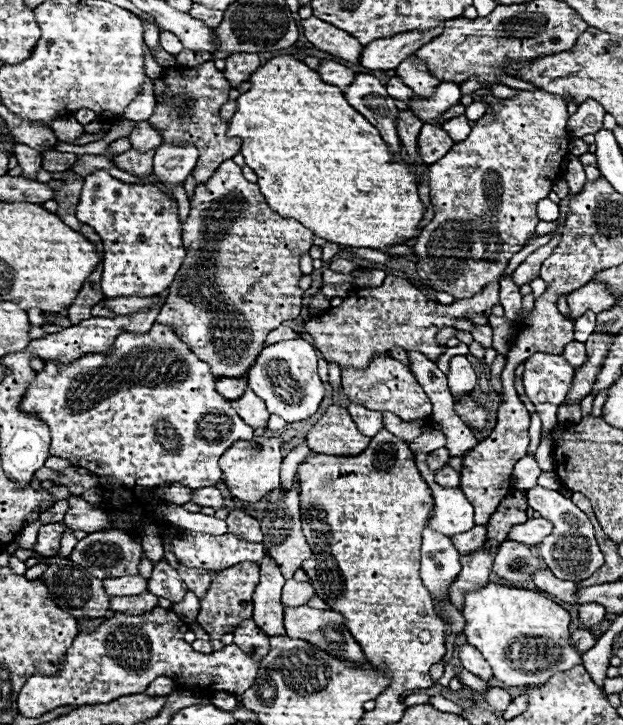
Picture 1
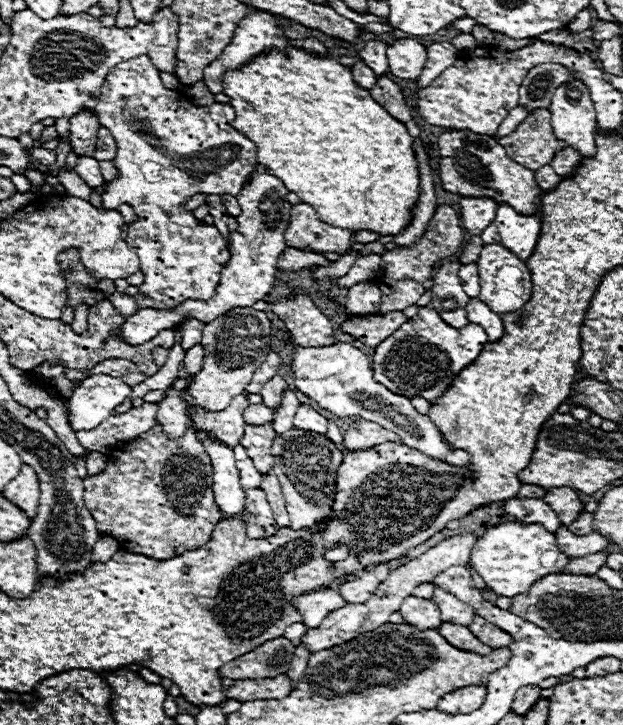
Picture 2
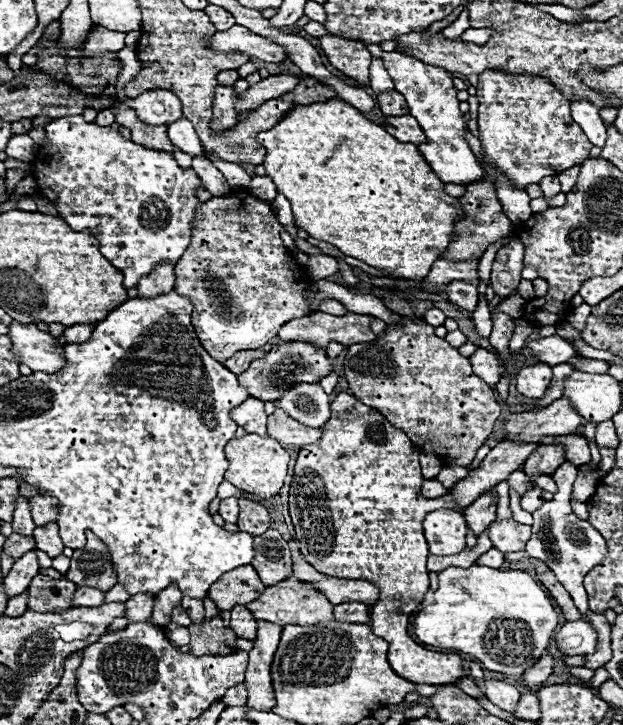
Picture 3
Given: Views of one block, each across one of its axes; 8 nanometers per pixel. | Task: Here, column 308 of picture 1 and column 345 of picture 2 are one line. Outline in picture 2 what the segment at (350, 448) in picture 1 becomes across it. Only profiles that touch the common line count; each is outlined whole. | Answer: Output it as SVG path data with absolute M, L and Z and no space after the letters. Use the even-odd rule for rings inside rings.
M368 420L352 422L348 426L348 430L342 434L342 442L350 452L366 450L366 448L372 448L372 446L378 446L378 444L384 444L384 442L402 444L402 440L394 432L384 430L382 426L378 426L374 422L368 422Z

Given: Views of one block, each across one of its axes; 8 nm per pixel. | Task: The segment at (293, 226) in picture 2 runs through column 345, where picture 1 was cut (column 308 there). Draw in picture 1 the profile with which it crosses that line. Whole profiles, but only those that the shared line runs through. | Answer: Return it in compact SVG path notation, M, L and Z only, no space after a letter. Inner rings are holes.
M224 160L212 178L194 190L194 198L190 200L190 216L184 224L186 258L174 284L170 284L156 324L174 330L200 360L210 364L210 372L214 376L244 376L258 352L264 348L268 332L300 314L302 290L298 288L298 264L300 256L310 252L312 238L314 234L296 220L278 216L278 212L266 204L258 184L252 184L242 176L240 166L232 160Z

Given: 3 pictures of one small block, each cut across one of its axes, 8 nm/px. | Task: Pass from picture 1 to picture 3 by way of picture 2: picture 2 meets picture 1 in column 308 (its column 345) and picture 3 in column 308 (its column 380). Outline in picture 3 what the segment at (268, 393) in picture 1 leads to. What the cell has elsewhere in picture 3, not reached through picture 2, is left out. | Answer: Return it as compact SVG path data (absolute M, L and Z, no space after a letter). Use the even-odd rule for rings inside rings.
M296 384L288 388L276 406L310 428L320 428L330 418L330 396L320 384Z

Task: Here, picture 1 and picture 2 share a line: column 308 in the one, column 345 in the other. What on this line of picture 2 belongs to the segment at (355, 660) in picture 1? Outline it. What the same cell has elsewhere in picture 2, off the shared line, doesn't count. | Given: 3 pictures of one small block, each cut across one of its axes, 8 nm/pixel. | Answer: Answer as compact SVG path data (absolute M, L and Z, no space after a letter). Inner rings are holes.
M456 534L456 536L450 536L450 538L444 538L442 542L438 542L434 548L430 548L428 552L424 552L422 556L418 556L416 560L396 568L390 572L388 580L382 582L378 586L378 590L374 592L374 596L362 604L348 604L344 608L338 608L334 612L330 612L324 622L318 626L318 628L308 628L302 636L302 642L306 648L310 648L310 652L320 652L320 650L326 650L326 648L332 648L332 646L338 646L338 644L344 644L352 638L356 638L358 634L362 632L368 632L368 630L374 630L382 624L388 622L388 616L396 610L400 610L400 604L404 602L406 596L410 596L410 592L418 586L418 584L424 584L424 582L432 582L434 576L450 566L466 566L468 560L470 560L470 554L472 554L472 548L476 546L478 538L474 534Z

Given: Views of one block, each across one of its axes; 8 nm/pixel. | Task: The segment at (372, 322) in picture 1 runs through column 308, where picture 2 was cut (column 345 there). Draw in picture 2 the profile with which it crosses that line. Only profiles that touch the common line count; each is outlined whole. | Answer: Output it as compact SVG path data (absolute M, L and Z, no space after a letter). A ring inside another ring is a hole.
M402 312L352 316L340 324L340 330L344 334L350 334L354 340L362 342L366 348L376 348L382 340L394 334L404 322L406 316Z

